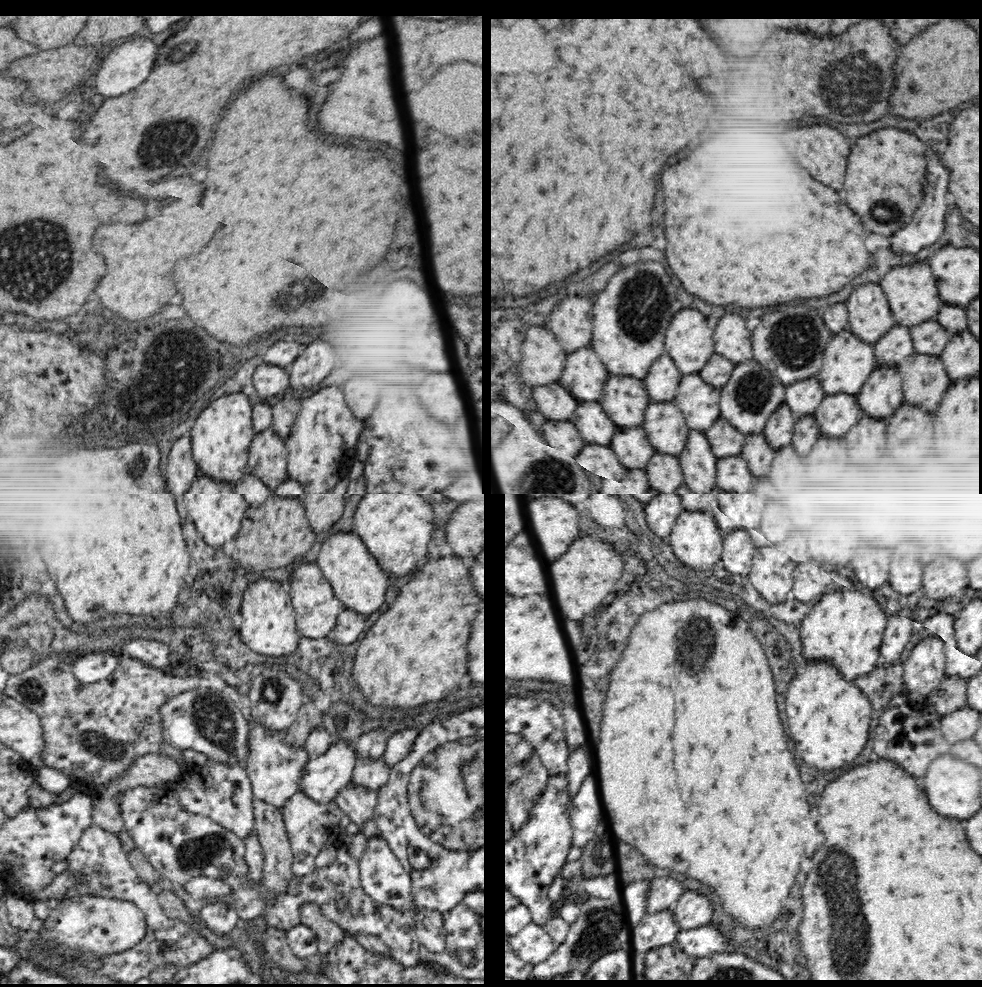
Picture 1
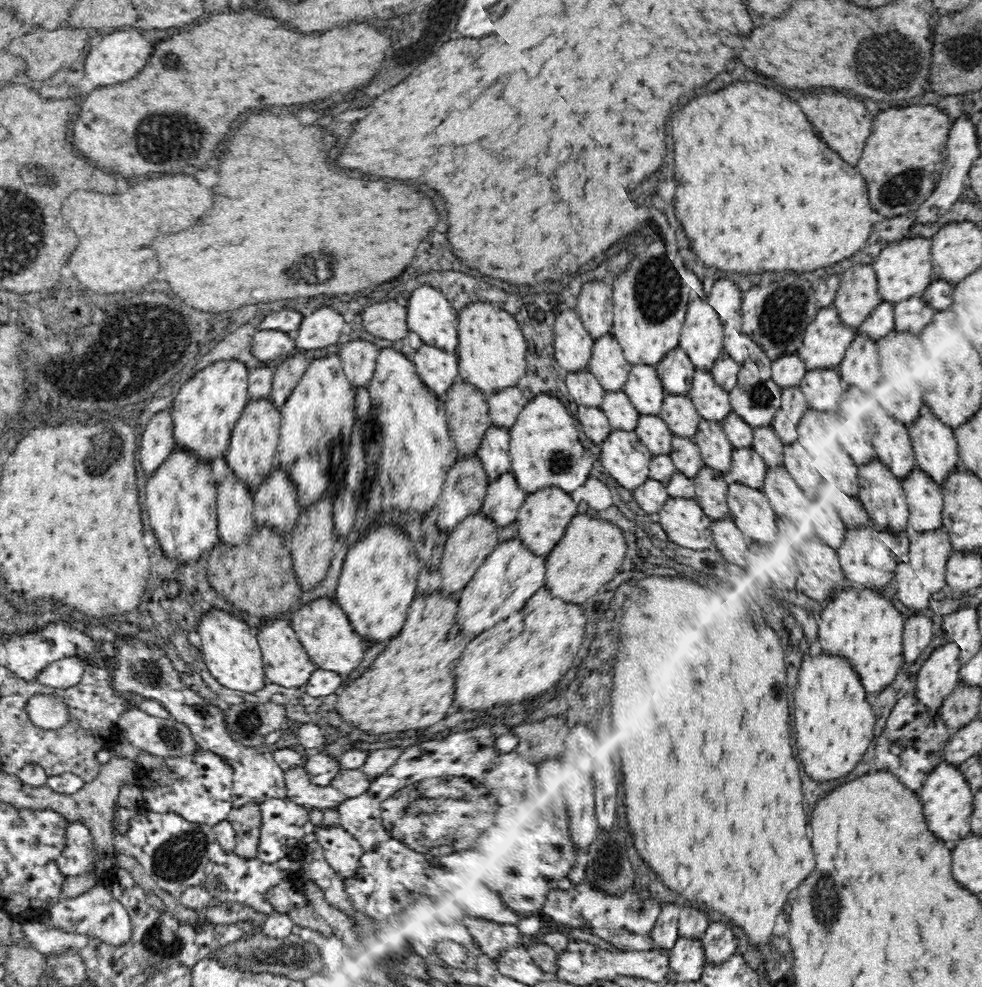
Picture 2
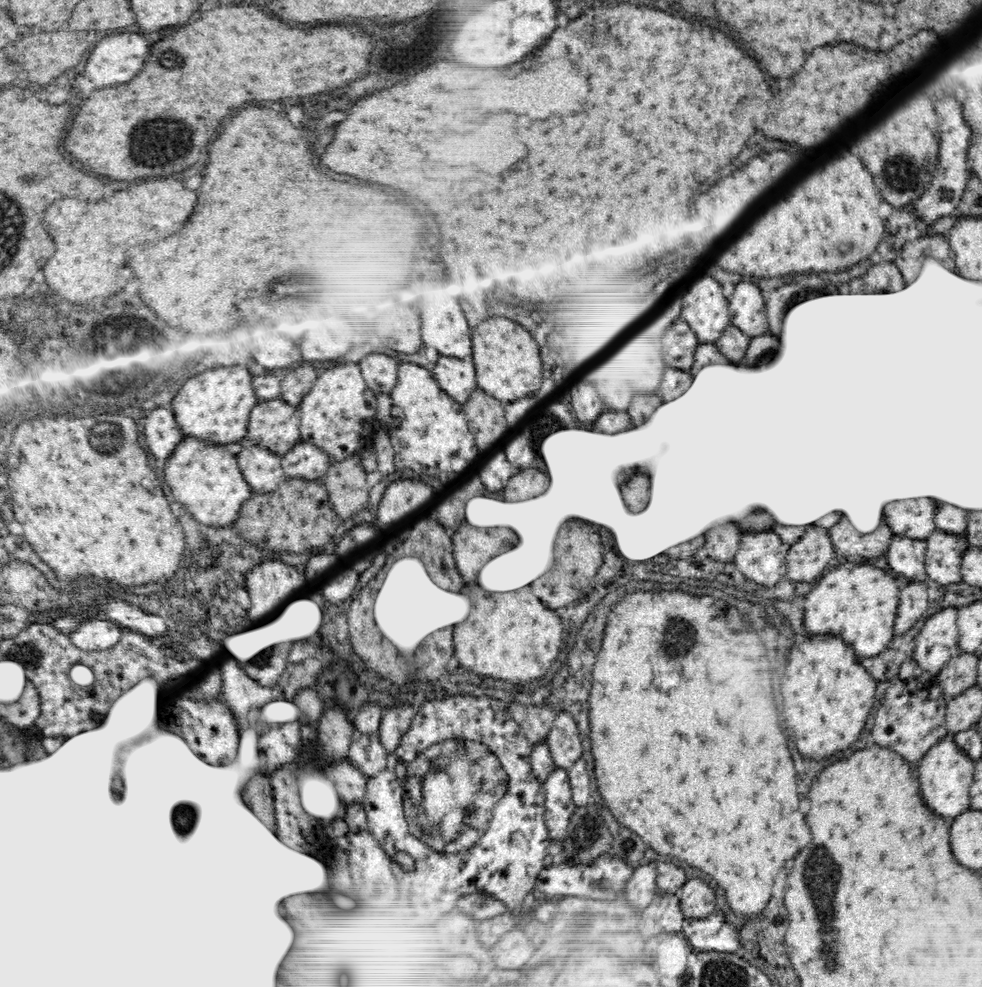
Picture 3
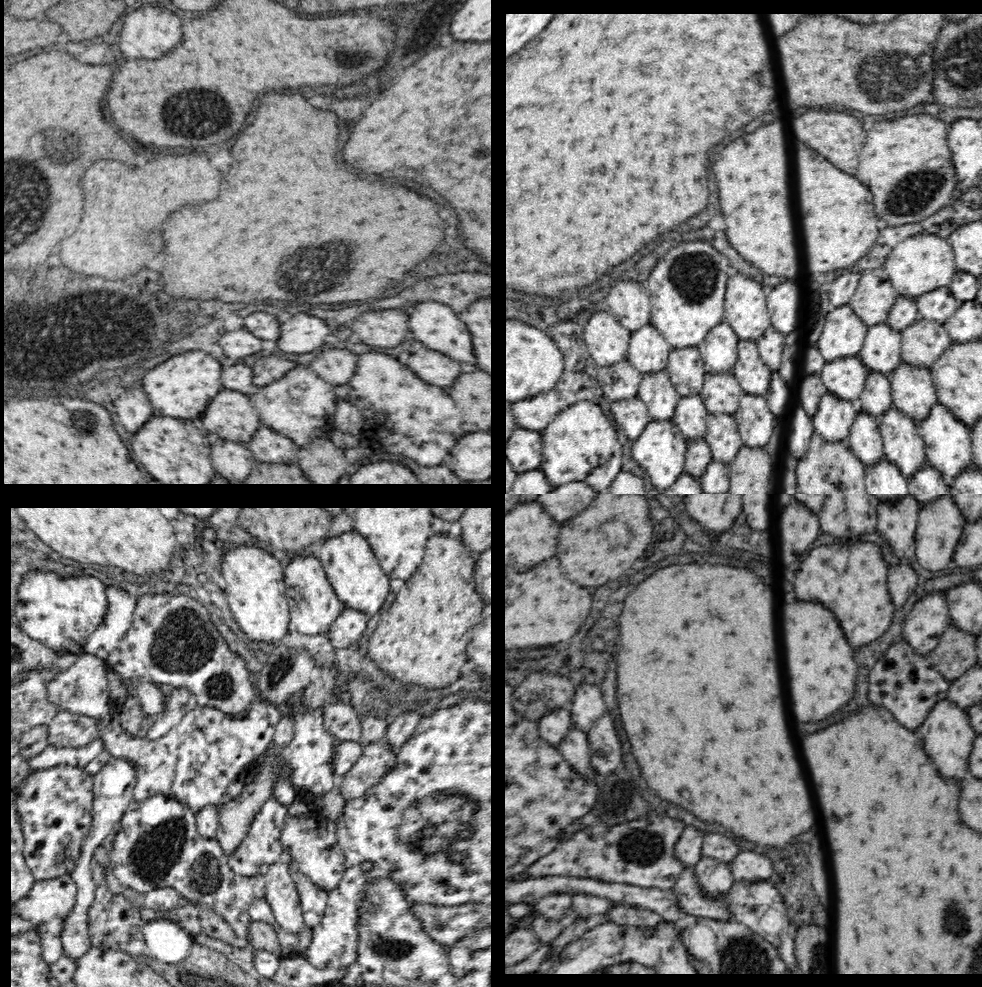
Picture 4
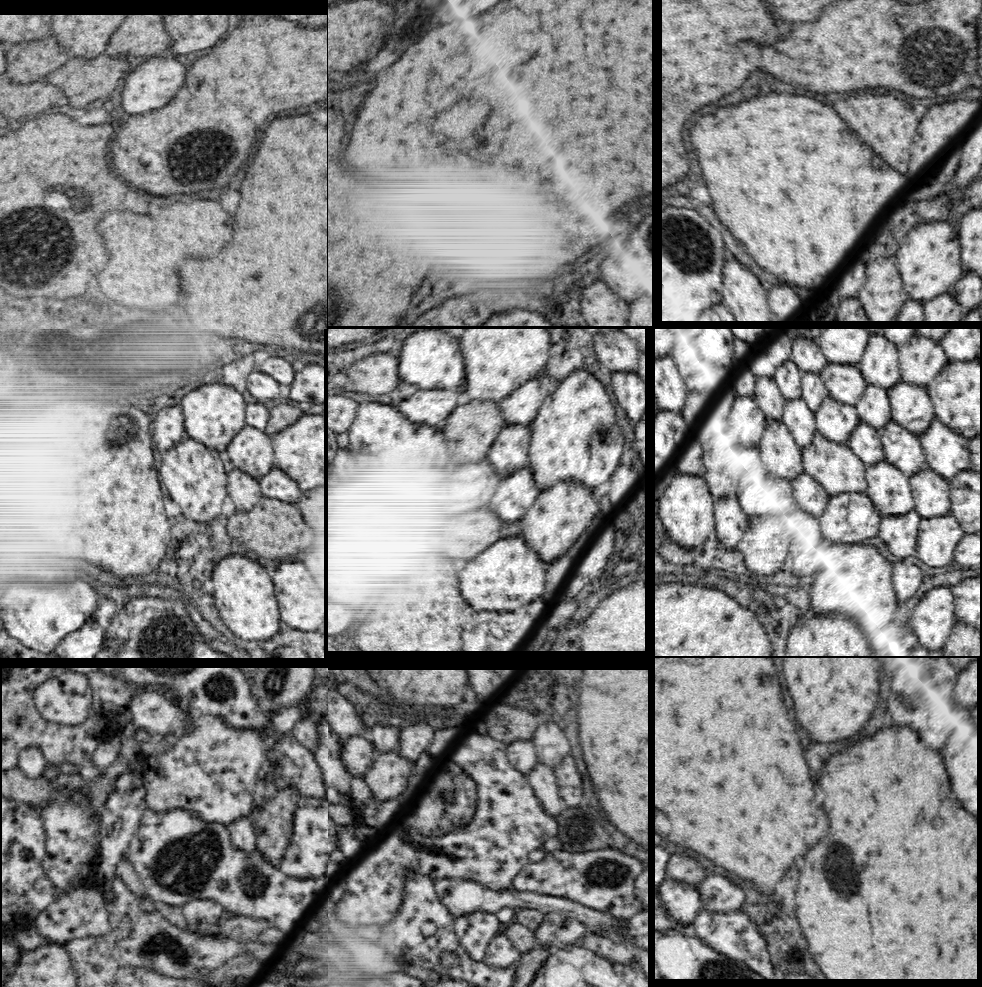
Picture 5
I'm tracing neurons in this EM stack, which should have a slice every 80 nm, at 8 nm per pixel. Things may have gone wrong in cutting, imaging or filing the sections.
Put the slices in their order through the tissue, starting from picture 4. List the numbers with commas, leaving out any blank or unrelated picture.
4, 5, 2, 3, 1

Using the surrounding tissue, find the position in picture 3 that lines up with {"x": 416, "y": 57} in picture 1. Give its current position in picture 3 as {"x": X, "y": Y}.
{"x": 461, "y": 108}

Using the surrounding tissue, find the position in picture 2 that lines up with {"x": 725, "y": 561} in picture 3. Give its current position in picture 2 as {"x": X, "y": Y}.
{"x": 738, "y": 572}

